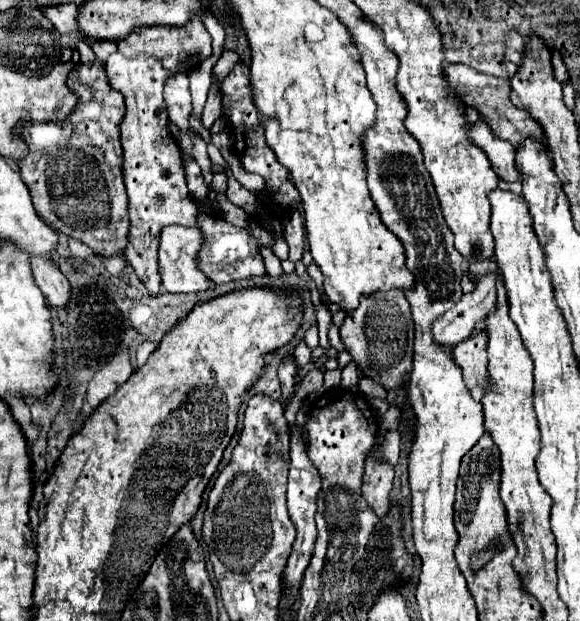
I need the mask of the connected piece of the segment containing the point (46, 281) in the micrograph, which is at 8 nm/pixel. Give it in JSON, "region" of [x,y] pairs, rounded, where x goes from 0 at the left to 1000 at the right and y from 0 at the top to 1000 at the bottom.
{"region":[[[57,415],[53,428],[57,428],[60,454],[71,464],[74,477],[81,480],[84,493],[95,496],[98,502],[109,502],[112,496],[119,496],[122,461],[116,448],[102,438],[102,432],[91,422],[81,422],[71,415]]]}

